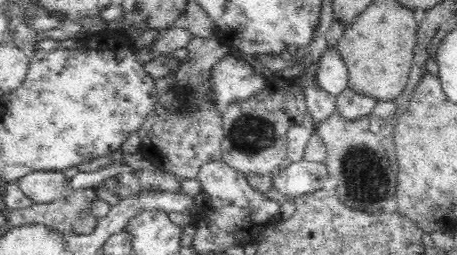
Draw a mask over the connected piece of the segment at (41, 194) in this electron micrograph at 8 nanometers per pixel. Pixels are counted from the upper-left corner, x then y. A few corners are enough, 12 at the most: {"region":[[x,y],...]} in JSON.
{"region":[[36,170],[18,179],[34,203],[69,193],[65,171]]}

